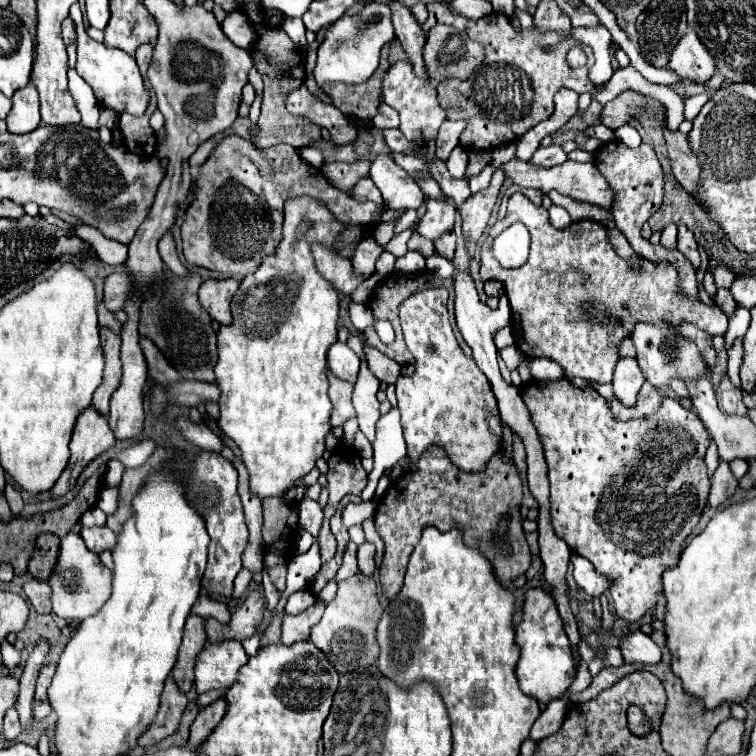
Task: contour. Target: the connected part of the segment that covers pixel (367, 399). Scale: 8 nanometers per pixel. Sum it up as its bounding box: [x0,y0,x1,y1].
[347,334,379,442]

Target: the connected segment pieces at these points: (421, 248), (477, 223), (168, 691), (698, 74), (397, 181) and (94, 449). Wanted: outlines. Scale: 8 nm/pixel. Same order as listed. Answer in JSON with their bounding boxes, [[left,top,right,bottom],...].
[[407,232,436,258],[458,168,505,240],[137,674,187,746],[669,30,715,82],[369,152,425,208],[51,406,115,496]]

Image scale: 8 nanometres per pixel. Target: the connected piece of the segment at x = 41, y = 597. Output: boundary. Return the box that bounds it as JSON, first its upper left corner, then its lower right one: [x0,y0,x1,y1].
[23,580,51,614]

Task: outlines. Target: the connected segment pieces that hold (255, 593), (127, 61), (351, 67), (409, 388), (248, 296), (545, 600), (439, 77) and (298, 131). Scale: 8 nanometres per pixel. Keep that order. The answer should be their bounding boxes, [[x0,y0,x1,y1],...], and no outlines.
[[205,588,265,644],[69,3,149,116],[311,4,393,94],[395,288,503,472],[215,196,361,498],[517,588,575,704],[423,24,485,86],[251,28,321,150]]

